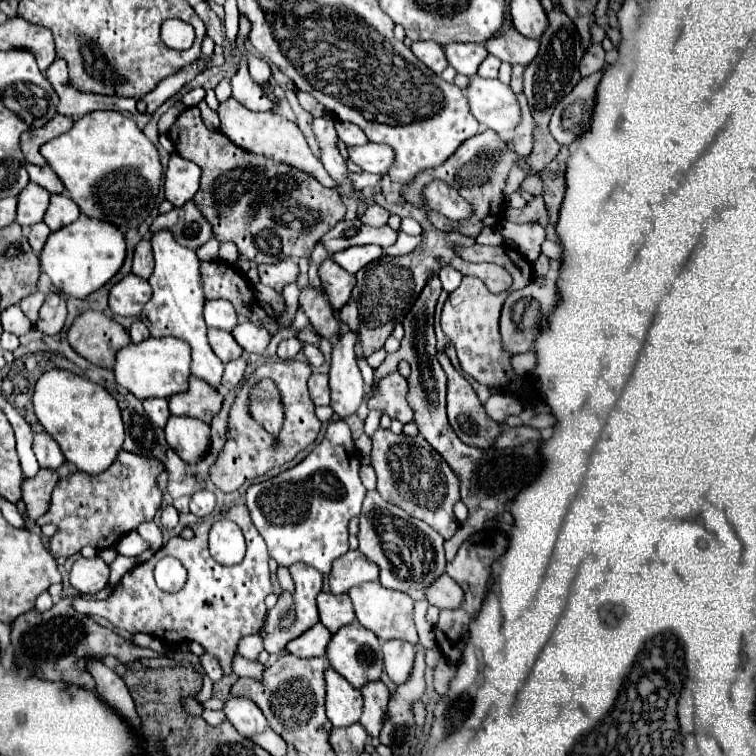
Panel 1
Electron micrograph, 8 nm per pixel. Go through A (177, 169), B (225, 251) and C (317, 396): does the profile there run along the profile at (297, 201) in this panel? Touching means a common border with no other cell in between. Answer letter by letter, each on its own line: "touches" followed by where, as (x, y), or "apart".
A: touches (196, 165)
B: touches (234, 246)
C: apart

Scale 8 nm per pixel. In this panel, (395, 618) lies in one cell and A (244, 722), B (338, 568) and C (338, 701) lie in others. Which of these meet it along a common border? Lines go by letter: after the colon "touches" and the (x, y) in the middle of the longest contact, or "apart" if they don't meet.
A: apart
B: touches (361, 583)
C: apart

